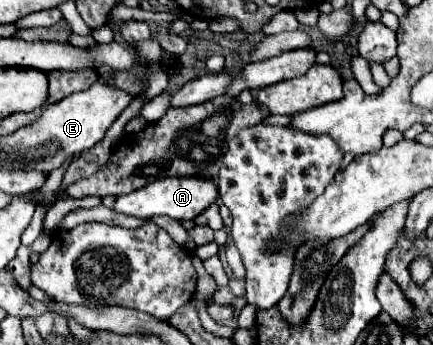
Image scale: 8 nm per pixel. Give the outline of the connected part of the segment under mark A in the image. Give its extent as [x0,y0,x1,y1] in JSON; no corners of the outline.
[115,177,217,221]

